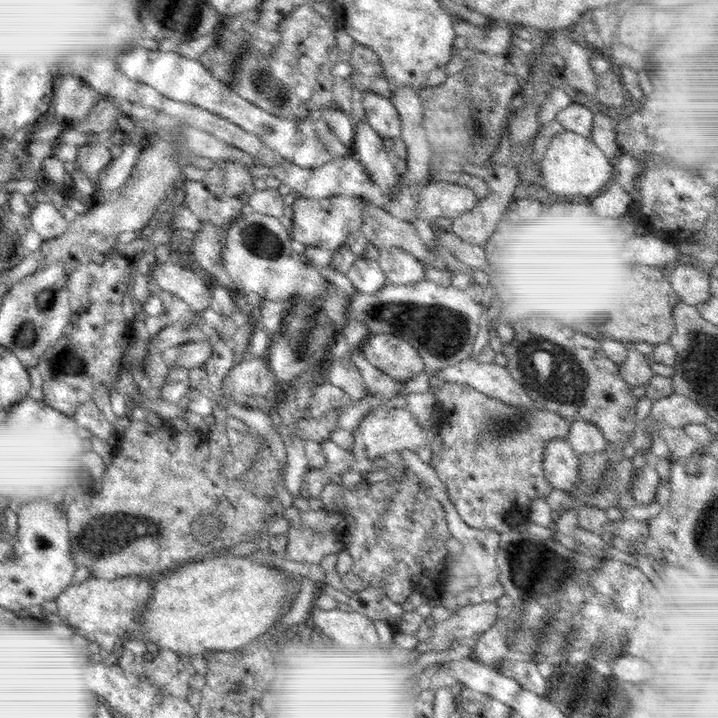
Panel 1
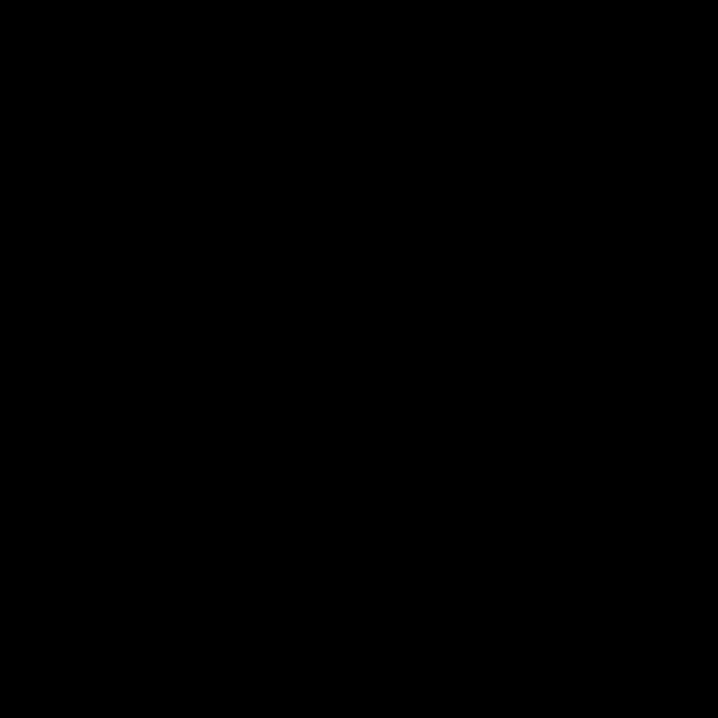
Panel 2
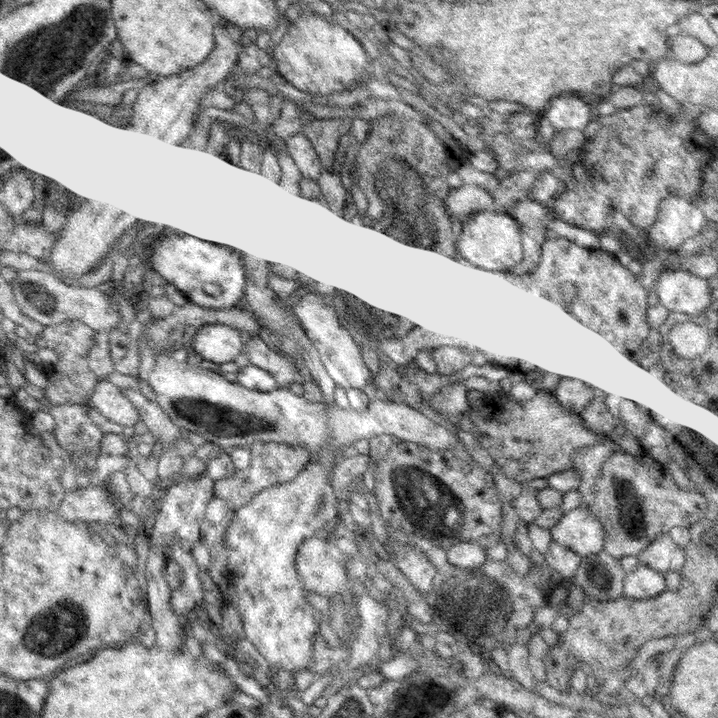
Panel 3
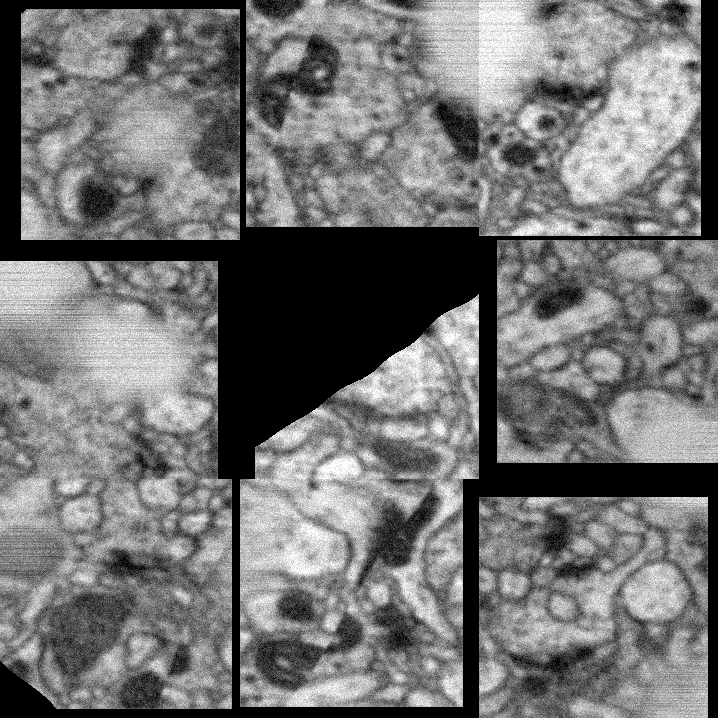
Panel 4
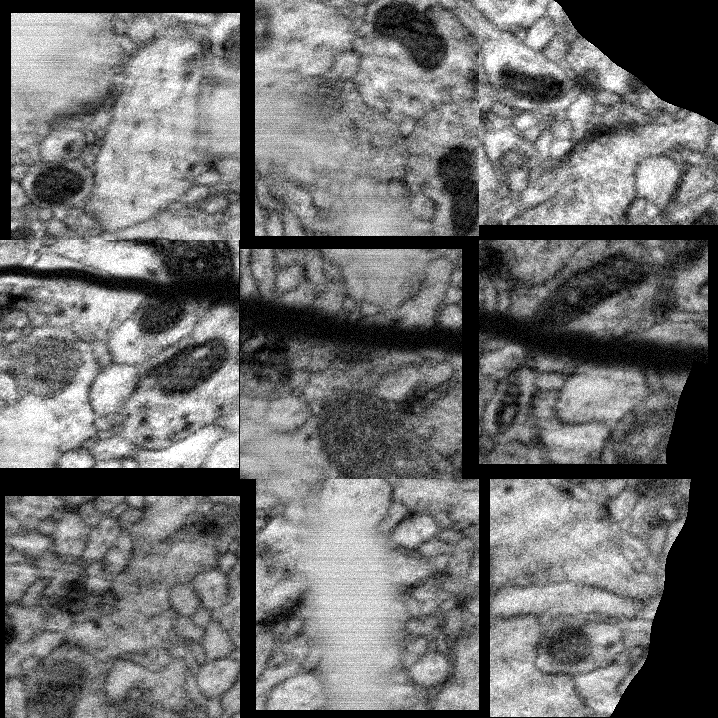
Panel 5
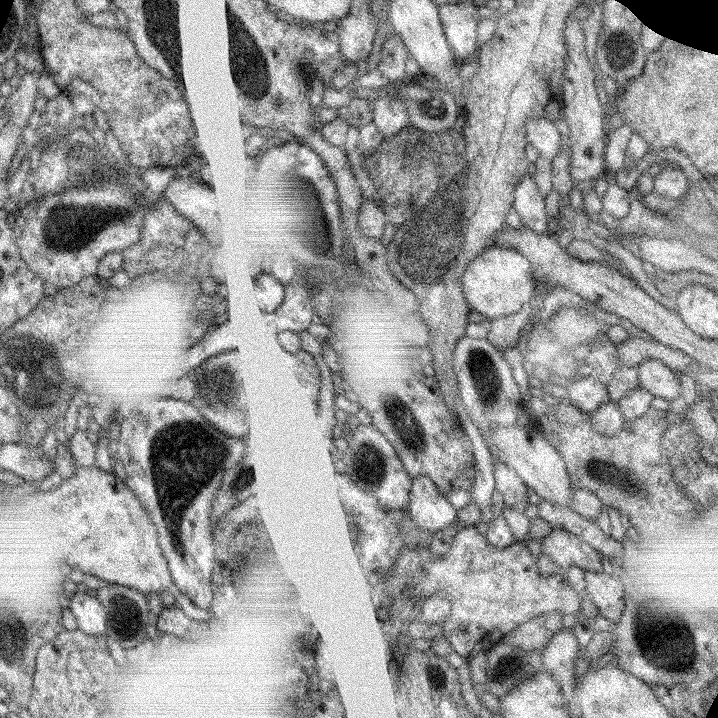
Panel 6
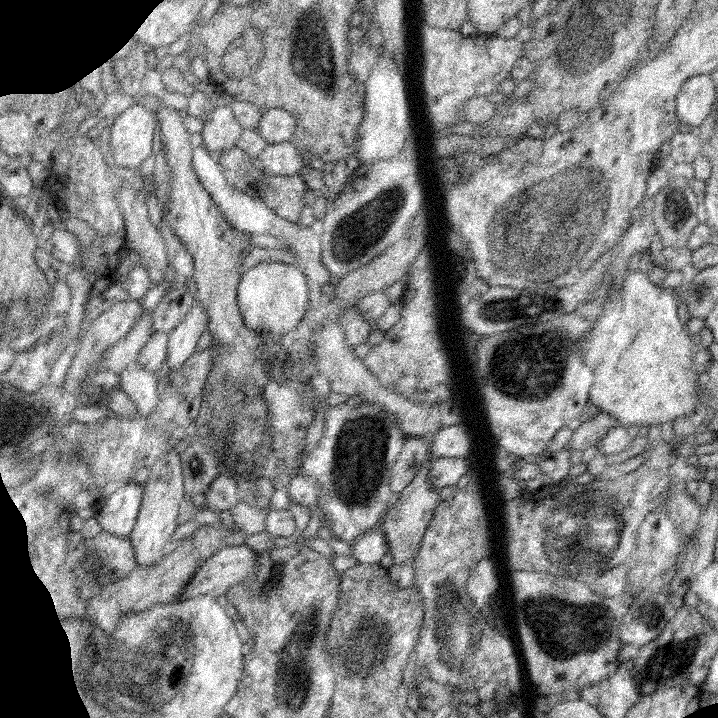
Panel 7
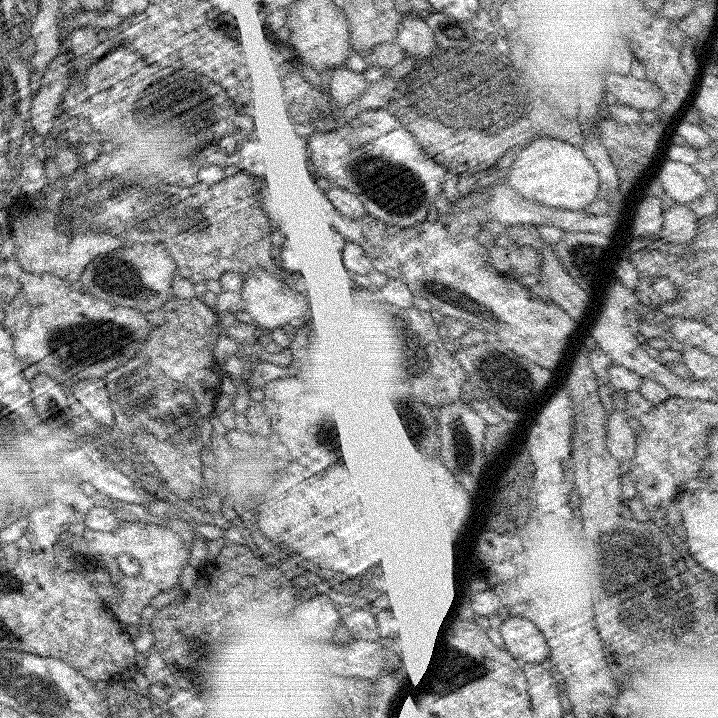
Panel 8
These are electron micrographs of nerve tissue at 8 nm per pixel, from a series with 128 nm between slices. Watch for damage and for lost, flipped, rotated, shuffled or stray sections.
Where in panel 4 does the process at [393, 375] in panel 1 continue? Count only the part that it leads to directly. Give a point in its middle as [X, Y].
[458, 540]

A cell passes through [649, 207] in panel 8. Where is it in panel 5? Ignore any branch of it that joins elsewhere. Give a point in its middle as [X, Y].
[212, 586]

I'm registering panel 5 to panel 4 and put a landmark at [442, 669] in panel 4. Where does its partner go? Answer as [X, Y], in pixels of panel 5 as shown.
[290, 370]

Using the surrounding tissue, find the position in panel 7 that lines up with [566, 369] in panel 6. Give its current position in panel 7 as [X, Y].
[282, 183]

